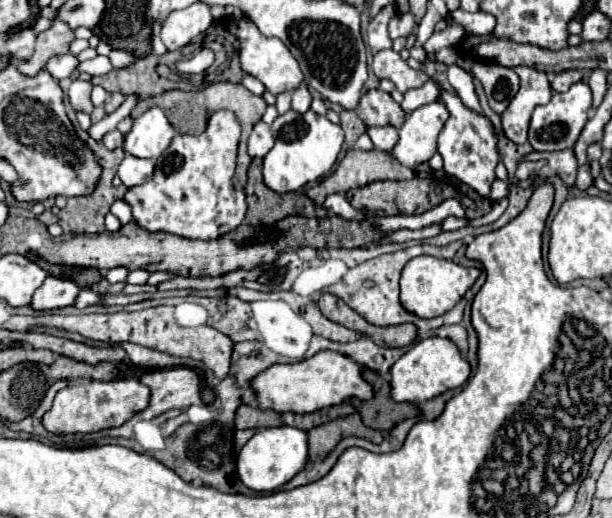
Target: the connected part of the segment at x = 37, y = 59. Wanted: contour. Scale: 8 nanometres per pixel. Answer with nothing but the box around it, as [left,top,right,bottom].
[16,18,74,76]

